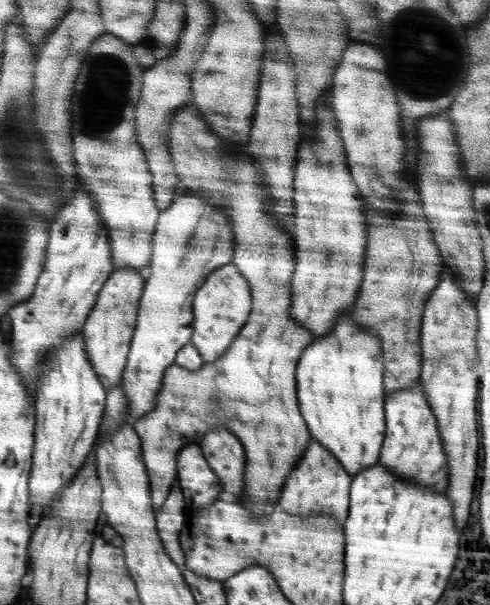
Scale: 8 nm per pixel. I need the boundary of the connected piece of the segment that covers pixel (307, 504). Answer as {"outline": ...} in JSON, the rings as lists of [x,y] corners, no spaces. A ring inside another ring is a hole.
{"outline":[[[311,437],[302,461],[295,465],[295,470],[291,470],[290,477],[287,477],[277,508],[279,511],[303,517],[331,514],[333,518],[341,520],[344,524],[350,513],[351,485],[353,477],[350,472],[328,448]]]}

